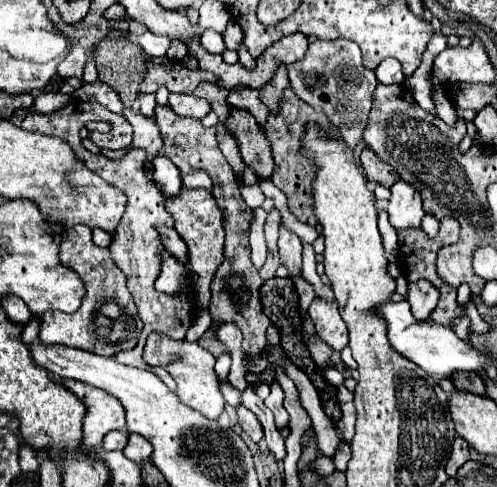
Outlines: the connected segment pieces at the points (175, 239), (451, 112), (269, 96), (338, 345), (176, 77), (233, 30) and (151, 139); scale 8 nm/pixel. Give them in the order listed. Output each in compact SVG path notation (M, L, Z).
M159 228L159 232L161 232L163 246L165 246L173 256L177 256L177 260L181 260L181 264L189 264L187 246L185 246L185 242L181 240L181 236L177 234L177 230L175 230L175 228Z
M435 90L435 112L439 114L439 118L447 124L455 124L457 120L457 110L455 106L447 100L447 96L441 92L441 90Z
M279 64L275 76L273 76L267 84L263 84L263 86L259 88L259 98L261 98L261 102L263 102L267 108L277 110L277 106L279 106L279 102L281 102L281 92L285 90L285 86L289 86L287 72L285 72L285 66Z
M315 296L311 306L309 306L309 316L315 324L315 332L335 350L335 352L341 352L349 338L347 338L347 326L343 322L343 318L339 316L339 310L337 310L337 302L333 300L325 300L325 298L319 298Z
M173 62L171 64L147 64L145 70L145 78L141 82L141 92L157 92L157 88L163 84L167 86L171 92L183 92L183 94L193 94L193 90L197 88L197 84L201 80L209 80L215 82L215 76L203 70L191 72L179 64Z
M229 20L223 38L225 38L225 44L227 44L229 50L239 50L239 46L243 44L243 32L241 32L241 26L235 24L235 20Z
M123 110L123 116L129 120L129 124L133 126L133 148L143 148L147 150L149 156L155 156L161 148L163 148L163 140L159 136L159 127L155 118L149 118L141 112L133 112L133 110Z

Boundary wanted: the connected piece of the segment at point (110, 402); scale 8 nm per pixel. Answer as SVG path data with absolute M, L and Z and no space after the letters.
M59 380L59 384L65 384L65 388L73 392L87 408L87 414L83 418L81 448L99 446L107 432L125 430L125 410L105 390L81 384L77 380Z

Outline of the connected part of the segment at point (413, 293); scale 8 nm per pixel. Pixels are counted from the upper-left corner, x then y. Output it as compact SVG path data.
M417 280L409 284L409 296L407 302L411 304L411 312L415 320L423 322L431 316L439 302L439 290L429 280Z

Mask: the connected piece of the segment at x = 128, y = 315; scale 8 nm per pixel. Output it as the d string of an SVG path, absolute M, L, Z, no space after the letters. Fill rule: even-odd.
M75 224L67 228L61 234L61 250L59 250L59 260L75 270L79 278L85 284L85 296L83 296L83 306L73 312L57 312L57 310L47 310L41 314L41 328L39 328L39 340L43 344L63 344L63 346L73 346L81 350L89 350L101 356L115 356L117 352L125 348L133 348L139 340L141 334L141 318L135 312L133 296L129 294L125 286L125 274L113 264L109 250L99 248L91 240L91 228L85 224ZM105 304L115 304L117 312L107 314Z

